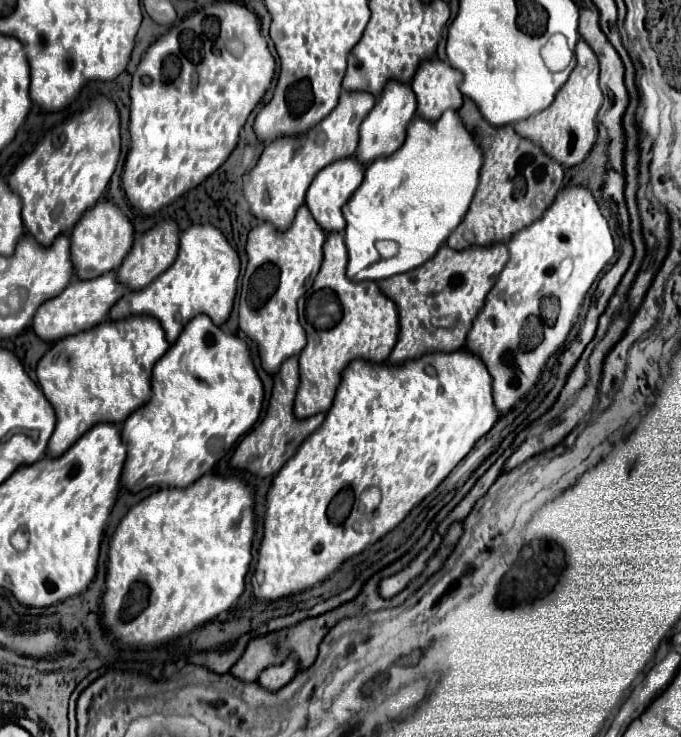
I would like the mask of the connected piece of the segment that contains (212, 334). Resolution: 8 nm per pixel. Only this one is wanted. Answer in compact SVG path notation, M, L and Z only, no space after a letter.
M199 314L199 316L191 318L191 320L185 324L185 328L183 328L183 332L179 334L179 338L171 344L171 348L169 348L169 350L157 360L157 364L153 366L151 398L149 398L149 402L145 402L139 410L131 412L129 418L123 422L121 432L123 432L123 440L127 442L127 462L125 462L123 478L121 478L123 486L125 486L127 490L131 490L131 492L139 492L139 490L143 490L143 488L147 488L147 486L155 486L155 484L159 484L159 486L169 486L169 488L185 488L185 486L193 484L193 482L199 480L203 474L207 474L207 472L233 448L233 444L235 444L245 432L249 432L249 430L253 428L253 424L257 422L257 418L259 418L259 414L261 414L261 406L263 406L263 384L261 384L261 378L259 378L259 374L257 374L257 370L255 370L255 366L253 366L251 350L249 350L247 342L241 340L239 336L231 334L231 332L223 332L223 330L221 330L219 326L215 326L215 324L211 322L211 318L205 316L205 314Z

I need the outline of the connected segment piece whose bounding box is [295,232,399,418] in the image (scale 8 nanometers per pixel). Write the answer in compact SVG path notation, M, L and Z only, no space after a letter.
M329 232L323 244L323 264L321 270L313 282L311 292L305 296L305 302L301 302L299 308L299 320L301 326L307 332L307 346L299 354L299 374L301 374L301 384L295 396L295 416L297 418L309 418L317 412L327 412L335 390L341 382L341 372L343 368L355 360L363 358L369 362L385 362L397 342L397 332L399 332L399 316L397 316L397 306L393 300L389 300L377 286L377 282L365 280L355 284L353 280L347 278L345 268L347 266L347 252L343 244L343 234L341 232Z

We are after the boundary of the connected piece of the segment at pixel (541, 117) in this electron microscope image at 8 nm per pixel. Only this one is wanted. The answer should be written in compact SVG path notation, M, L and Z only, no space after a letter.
M585 40L577 42L575 58L577 66L573 68L567 84L563 84L563 88L557 92L551 108L545 108L543 112L513 124L521 136L537 142L553 160L563 166L575 166L589 156L597 140L597 112L603 102L603 92L599 88L599 62Z

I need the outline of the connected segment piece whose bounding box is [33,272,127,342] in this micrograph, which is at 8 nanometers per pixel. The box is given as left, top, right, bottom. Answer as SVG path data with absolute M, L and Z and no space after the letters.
M107 272L91 280L73 280L59 296L53 296L39 306L33 318L33 330L43 340L53 342L69 334L77 334L81 330L93 328L95 324L103 322L109 316L111 306L125 294L125 290L127 286L117 280L117 272Z

